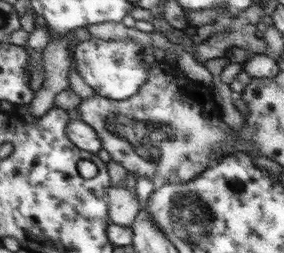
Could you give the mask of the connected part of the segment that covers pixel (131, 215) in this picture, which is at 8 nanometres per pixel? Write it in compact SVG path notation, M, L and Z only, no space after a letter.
M112 185L108 189L108 202L111 205L112 223L122 226L134 226L142 210L142 201L138 192L130 190L128 186L116 187Z

